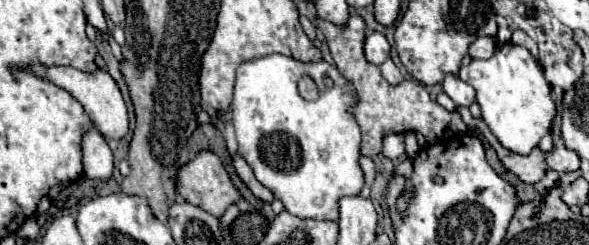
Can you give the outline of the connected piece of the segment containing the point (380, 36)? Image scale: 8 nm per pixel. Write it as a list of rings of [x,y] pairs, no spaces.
[[[370,33],[366,37],[366,59],[374,65],[382,65],[390,57],[390,43],[384,33]]]

